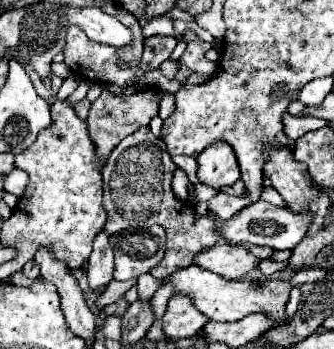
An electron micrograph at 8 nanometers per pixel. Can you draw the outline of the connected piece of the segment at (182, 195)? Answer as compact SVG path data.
M177 167L172 180L172 189L177 198L184 201L189 198L187 190L189 183L188 175L181 168Z

